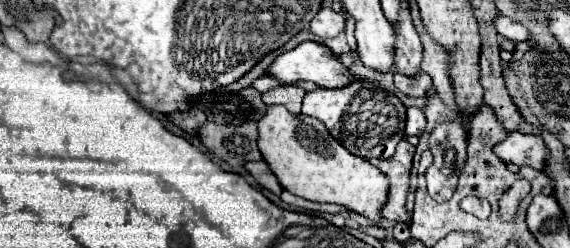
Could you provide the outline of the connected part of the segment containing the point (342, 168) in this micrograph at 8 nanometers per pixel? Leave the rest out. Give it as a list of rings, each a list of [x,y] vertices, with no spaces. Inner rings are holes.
[[[278,104],[268,106],[258,122],[258,148],[282,188],[290,194],[312,202],[342,204],[374,222],[380,220],[380,208],[382,200],[386,200],[388,186],[386,176],[368,160],[350,154],[338,144],[320,120],[304,114],[294,116]]]

